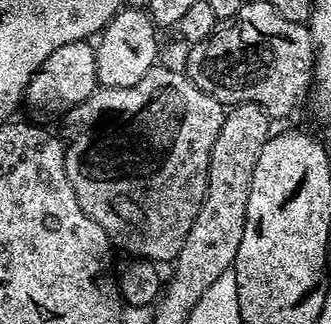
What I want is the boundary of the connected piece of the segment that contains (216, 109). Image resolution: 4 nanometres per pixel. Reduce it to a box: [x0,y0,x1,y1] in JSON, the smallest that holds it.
[63,66,225,262]

